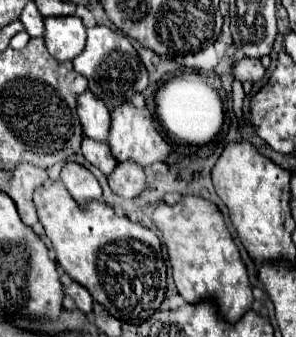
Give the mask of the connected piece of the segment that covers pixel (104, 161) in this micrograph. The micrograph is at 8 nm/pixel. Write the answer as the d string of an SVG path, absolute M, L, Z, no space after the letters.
M84 137L84 141L82 141L82 153L104 175L110 175L116 169L116 165L118 165L118 161L114 159L114 155L110 153L110 147L106 143L100 143L100 141L92 141L92 139Z

